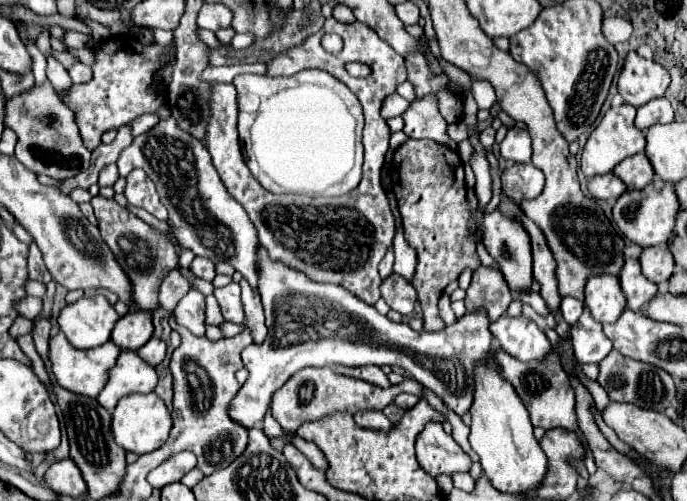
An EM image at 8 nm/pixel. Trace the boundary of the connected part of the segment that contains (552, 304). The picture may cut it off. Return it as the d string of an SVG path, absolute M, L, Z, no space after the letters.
M503 200L501 204L503 204L503 208L507 208L507 212L511 212L511 216L519 216L519 220L523 220L525 228L529 230L531 246L533 246L533 260L535 260L533 262L533 278L541 286L541 296L547 302L549 312L555 314L559 310L561 296L557 292L555 258L551 256L551 250L547 248L547 240L543 240L543 232L539 232L539 226L535 222L529 222L527 216L523 216L519 206L515 206L511 200Z

